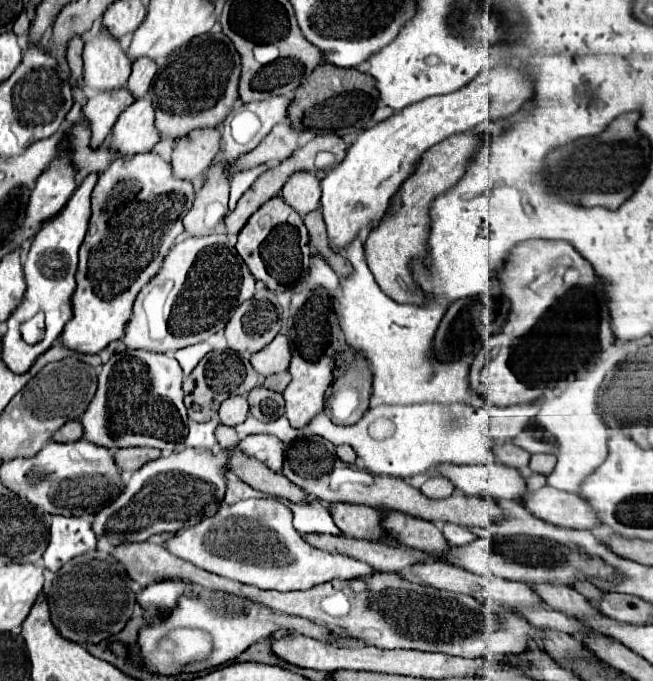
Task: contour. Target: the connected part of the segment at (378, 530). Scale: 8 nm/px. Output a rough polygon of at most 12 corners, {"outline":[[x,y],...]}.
{"outline":[[330,504],[334,524],[352,538],[384,536],[376,508]]}

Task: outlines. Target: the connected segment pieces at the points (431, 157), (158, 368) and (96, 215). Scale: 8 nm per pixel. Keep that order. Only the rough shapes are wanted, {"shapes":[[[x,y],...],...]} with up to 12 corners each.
{"shapes":[[[482,134],[432,146],[364,242],[378,286],[420,304],[408,260],[426,254],[428,206],[464,176]],[[126,350],[104,366],[82,416],[108,450],[176,450],[182,368]],[[156,152],[92,190],[64,346],[124,338],[194,186]]]}

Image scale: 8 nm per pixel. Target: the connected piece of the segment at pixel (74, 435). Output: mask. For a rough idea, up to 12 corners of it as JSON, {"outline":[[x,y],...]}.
{"outline":[[80,420],[66,422],[56,442],[76,442],[82,438]]}

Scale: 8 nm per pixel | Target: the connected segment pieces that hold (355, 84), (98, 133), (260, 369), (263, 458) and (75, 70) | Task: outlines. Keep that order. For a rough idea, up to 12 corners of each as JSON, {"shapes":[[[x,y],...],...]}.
{"shapes":[[[322,62],[296,88],[298,132],[350,140],[372,118],[374,80]],[[128,88],[98,92],[84,106],[92,146],[100,146],[134,102]],[[278,334],[250,362],[258,374],[288,370],[290,346]],[[270,434],[248,436],[240,450],[280,472],[284,444]],[[72,36],[66,60],[72,82],[82,78],[82,38]]]}

